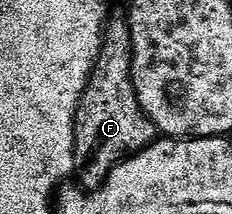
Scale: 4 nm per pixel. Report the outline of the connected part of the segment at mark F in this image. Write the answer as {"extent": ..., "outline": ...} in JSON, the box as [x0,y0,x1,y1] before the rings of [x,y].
{"extent":[74,17,158,192],"outline":[[[111,17],[104,27],[102,47],[74,117],[74,168],[77,185],[87,192],[100,188],[103,180],[123,160],[138,154],[145,146],[151,146],[158,137],[157,128],[140,108],[140,100],[132,84],[130,23],[125,17]]]}

